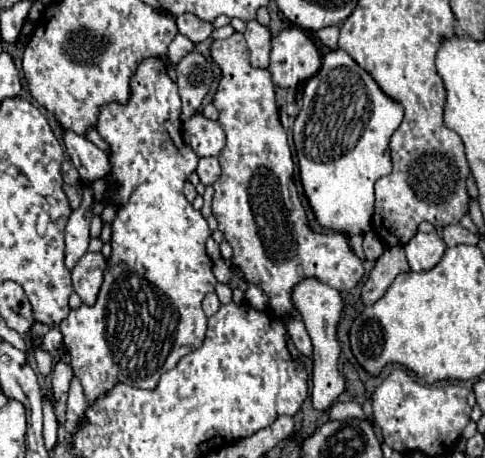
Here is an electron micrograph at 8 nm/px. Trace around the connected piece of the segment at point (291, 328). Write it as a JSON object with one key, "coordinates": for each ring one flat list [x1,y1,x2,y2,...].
{"coordinates":[[297,315,289,319,289,323,287,323,287,331,289,331,291,341,293,341,293,345,297,347,297,351,299,351,301,355,305,355,305,357,309,357,309,359,311,359,311,357,313,357,311,337,309,337,309,333,307,333,305,325,301,323,301,319,299,319]]}

